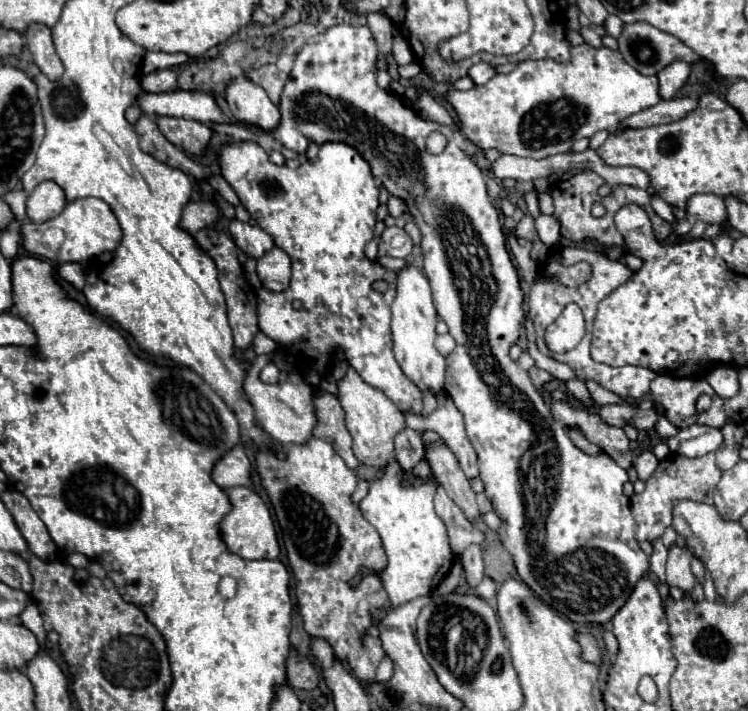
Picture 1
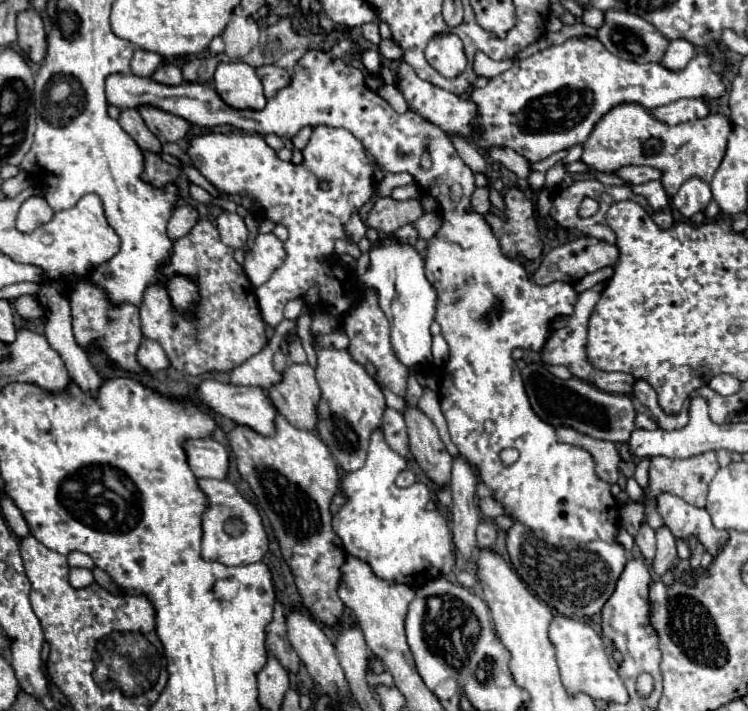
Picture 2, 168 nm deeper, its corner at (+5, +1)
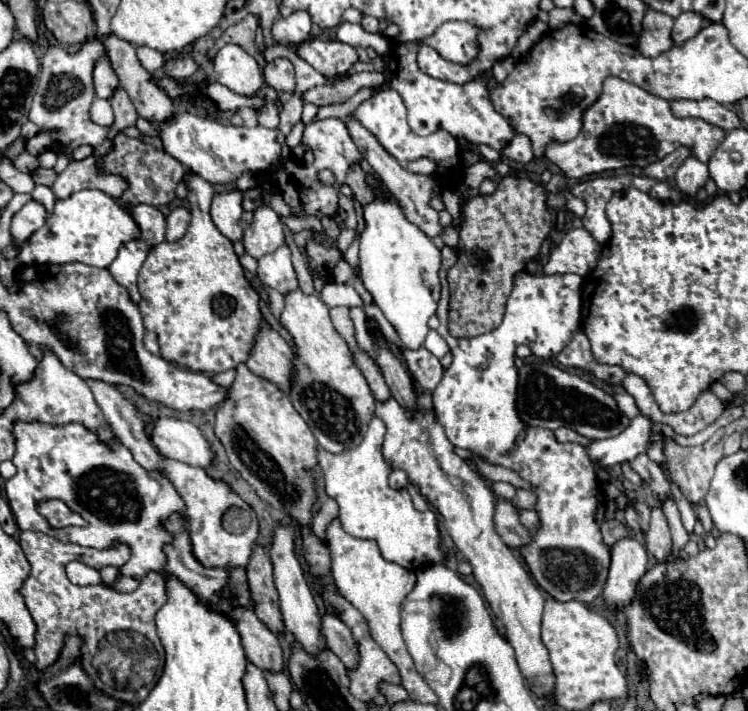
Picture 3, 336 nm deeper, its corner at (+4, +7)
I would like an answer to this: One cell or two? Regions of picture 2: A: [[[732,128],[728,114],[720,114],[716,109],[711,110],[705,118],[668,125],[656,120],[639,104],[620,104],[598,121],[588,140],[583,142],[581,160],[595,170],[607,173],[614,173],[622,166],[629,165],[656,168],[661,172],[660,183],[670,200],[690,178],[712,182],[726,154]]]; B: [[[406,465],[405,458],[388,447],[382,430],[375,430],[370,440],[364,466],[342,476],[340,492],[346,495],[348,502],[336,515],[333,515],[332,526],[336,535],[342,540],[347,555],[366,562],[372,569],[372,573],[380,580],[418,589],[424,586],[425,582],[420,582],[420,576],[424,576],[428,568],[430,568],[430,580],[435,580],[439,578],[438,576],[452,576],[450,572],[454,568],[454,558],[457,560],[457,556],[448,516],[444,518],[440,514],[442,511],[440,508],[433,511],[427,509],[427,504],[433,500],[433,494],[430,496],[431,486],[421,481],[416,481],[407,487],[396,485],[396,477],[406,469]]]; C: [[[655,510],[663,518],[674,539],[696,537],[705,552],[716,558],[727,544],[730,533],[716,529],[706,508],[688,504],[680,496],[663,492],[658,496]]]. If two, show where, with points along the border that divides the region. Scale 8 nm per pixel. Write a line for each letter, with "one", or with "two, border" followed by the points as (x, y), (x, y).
A: one
B: one
C: one

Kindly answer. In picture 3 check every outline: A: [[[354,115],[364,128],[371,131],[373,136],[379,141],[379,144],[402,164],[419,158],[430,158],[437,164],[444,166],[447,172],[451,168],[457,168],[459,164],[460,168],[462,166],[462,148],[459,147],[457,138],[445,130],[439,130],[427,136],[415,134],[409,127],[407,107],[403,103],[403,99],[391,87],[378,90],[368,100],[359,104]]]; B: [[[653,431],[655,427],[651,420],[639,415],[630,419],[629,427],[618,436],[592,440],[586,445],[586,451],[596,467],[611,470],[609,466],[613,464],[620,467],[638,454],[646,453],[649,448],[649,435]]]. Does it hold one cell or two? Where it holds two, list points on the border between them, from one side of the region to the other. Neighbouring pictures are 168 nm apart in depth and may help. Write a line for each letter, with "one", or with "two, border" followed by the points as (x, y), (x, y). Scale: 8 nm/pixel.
A: one
B: one

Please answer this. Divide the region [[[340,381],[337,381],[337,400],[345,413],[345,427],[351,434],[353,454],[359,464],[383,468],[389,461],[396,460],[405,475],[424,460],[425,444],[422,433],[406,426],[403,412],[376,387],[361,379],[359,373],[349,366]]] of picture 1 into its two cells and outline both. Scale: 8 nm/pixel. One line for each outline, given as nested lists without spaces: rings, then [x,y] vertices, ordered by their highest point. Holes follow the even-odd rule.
[[[349,366],[340,381],[337,381],[337,400],[345,413],[345,427],[351,434],[353,454],[359,464],[383,468],[394,460],[394,438],[406,427],[403,412],[376,387],[361,379],[359,373]]]
[[[406,426],[394,438],[394,460],[401,465],[405,475],[409,476],[413,467],[424,460],[425,444],[422,433]]]

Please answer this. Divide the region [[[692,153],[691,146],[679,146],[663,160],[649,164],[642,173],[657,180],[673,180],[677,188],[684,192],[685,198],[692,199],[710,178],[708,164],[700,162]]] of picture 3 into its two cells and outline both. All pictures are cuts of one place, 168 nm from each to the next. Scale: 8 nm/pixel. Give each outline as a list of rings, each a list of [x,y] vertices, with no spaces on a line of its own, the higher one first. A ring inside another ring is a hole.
[[[679,146],[675,152],[671,152],[668,156],[665,156],[663,160],[649,164],[649,166],[643,169],[642,173],[657,180],[673,180],[679,166],[681,166],[681,164],[685,162],[685,159],[689,158],[692,153],[693,149],[691,146]]]
[[[691,155],[677,169],[673,183],[681,192],[684,192],[685,198],[692,199],[700,188],[705,187],[708,178],[710,178],[708,164],[700,162],[694,155]]]

